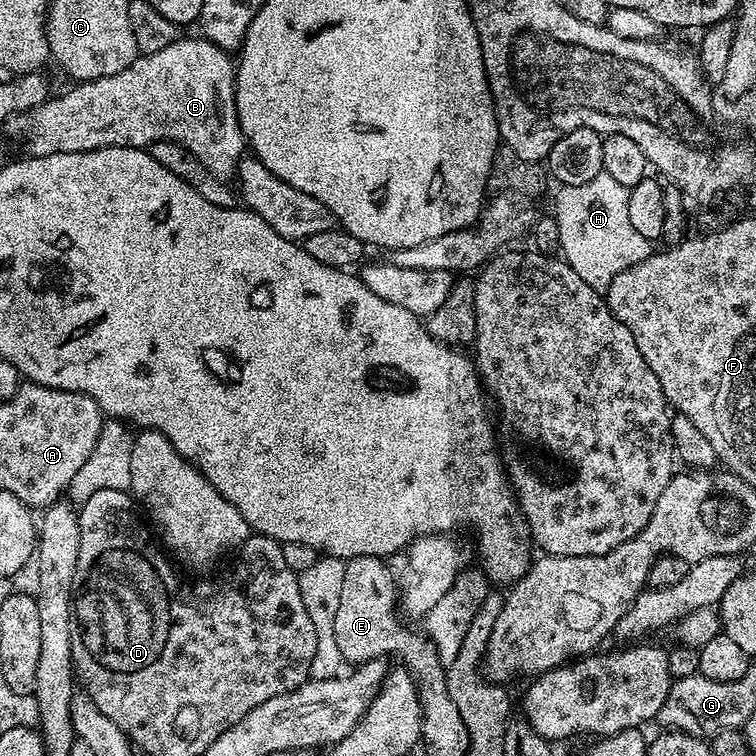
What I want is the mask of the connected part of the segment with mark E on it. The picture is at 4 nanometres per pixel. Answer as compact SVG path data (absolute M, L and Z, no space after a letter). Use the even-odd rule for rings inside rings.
M355 556L345 563L342 595L338 597L338 614L334 614L334 642L338 644L341 661L348 666L359 666L387 657L384 648L396 644L398 616L392 613L392 604L398 600L398 584L392 581L392 572L378 556Z

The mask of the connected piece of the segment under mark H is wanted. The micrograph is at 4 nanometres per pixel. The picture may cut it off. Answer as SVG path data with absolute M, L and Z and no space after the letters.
M603 171L598 174L597 178L594 178L593 182L586 182L583 186L566 187L561 185L556 191L558 192L554 198L556 208L554 215L559 224L559 249L571 268L592 289L599 292L607 291L610 282L622 270L652 256L653 243L634 230L634 226L630 222L629 189L611 178L610 174Z

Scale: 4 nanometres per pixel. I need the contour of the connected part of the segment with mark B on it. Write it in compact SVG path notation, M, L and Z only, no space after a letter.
M179 38L158 53L137 56L133 64L118 74L77 83L72 86L76 88L61 96L53 95L37 108L9 116L3 121L2 128L10 139L24 143L28 156L78 154L99 148L144 150L159 140L173 140L186 151L192 152L194 158L198 158L202 166L210 170L210 174L217 176L221 182L228 182L235 177L246 152L244 132L236 113L236 69L233 57L231 60L228 56L231 55L225 49L206 39Z

